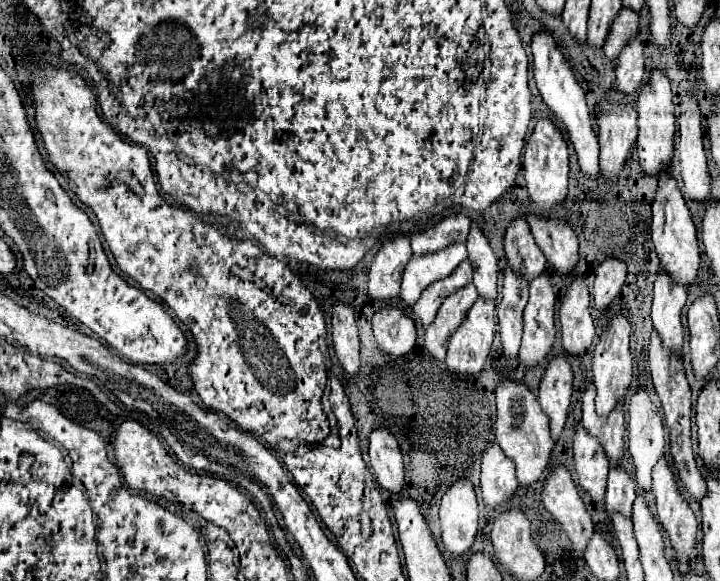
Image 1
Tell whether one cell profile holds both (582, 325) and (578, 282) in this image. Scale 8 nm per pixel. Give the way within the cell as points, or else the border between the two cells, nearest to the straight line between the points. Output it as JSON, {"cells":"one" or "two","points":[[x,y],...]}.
{"cells":"one","points":[[583,325],[576,305]]}

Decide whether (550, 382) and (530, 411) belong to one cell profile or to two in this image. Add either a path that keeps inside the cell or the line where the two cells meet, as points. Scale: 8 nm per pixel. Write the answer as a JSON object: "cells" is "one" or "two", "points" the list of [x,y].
{"cells":"two","points":[[536,394],[541,409],[545,412],[545,415],[547,415],[548,420],[550,420],[550,432],[552,438],[557,441]]}

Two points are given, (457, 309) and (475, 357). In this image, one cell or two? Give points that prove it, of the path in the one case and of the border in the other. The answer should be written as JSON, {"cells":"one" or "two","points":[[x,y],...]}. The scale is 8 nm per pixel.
{"cells":"two","points":[[444,361],[451,335],[463,322],[469,309],[471,309],[473,303],[480,296]]}

